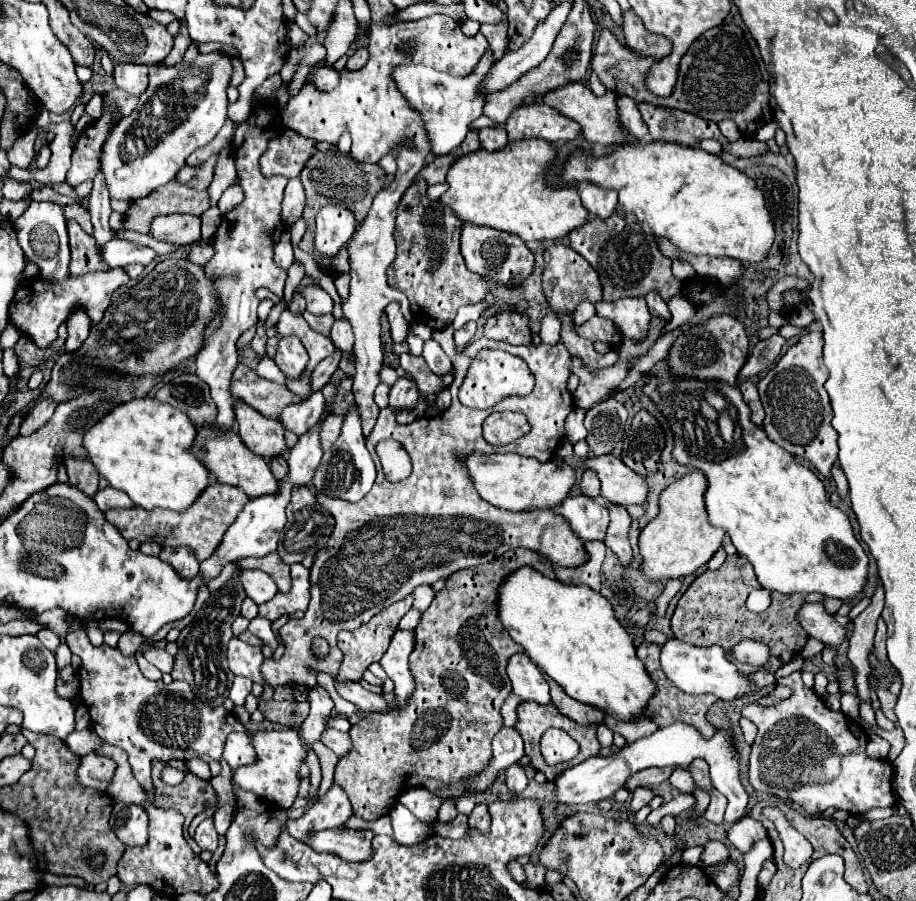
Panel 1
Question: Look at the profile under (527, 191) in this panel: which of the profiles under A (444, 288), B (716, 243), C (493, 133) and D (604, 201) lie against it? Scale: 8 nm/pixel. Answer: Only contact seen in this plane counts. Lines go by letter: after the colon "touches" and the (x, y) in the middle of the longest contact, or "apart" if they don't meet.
A: touches (452, 210)
B: touches (570, 183)
C: touches (495, 150)
D: touches (582, 201)

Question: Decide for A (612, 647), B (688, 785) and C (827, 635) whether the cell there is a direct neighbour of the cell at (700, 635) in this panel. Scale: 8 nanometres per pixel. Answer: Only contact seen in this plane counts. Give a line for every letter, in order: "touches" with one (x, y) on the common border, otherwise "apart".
A: apart
B: apart
C: touches (799, 622)

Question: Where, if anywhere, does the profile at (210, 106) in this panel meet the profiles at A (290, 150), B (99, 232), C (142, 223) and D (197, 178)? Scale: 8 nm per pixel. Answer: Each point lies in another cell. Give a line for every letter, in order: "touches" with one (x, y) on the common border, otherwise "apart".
A: apart
B: touches (103, 181)
C: touches (152, 191)
D: touches (178, 171)

